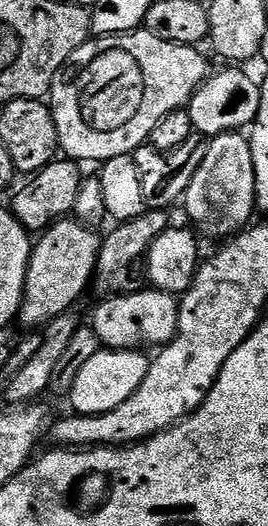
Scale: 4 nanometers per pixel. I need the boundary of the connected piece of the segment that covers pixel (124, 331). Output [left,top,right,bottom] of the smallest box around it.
[91,289,179,351]

